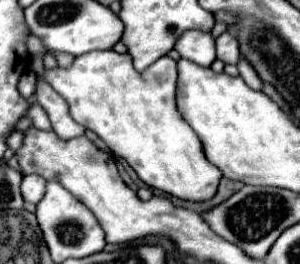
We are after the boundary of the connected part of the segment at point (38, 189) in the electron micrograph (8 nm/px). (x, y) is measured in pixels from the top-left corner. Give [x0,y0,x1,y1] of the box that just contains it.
[22,175,46,203]

